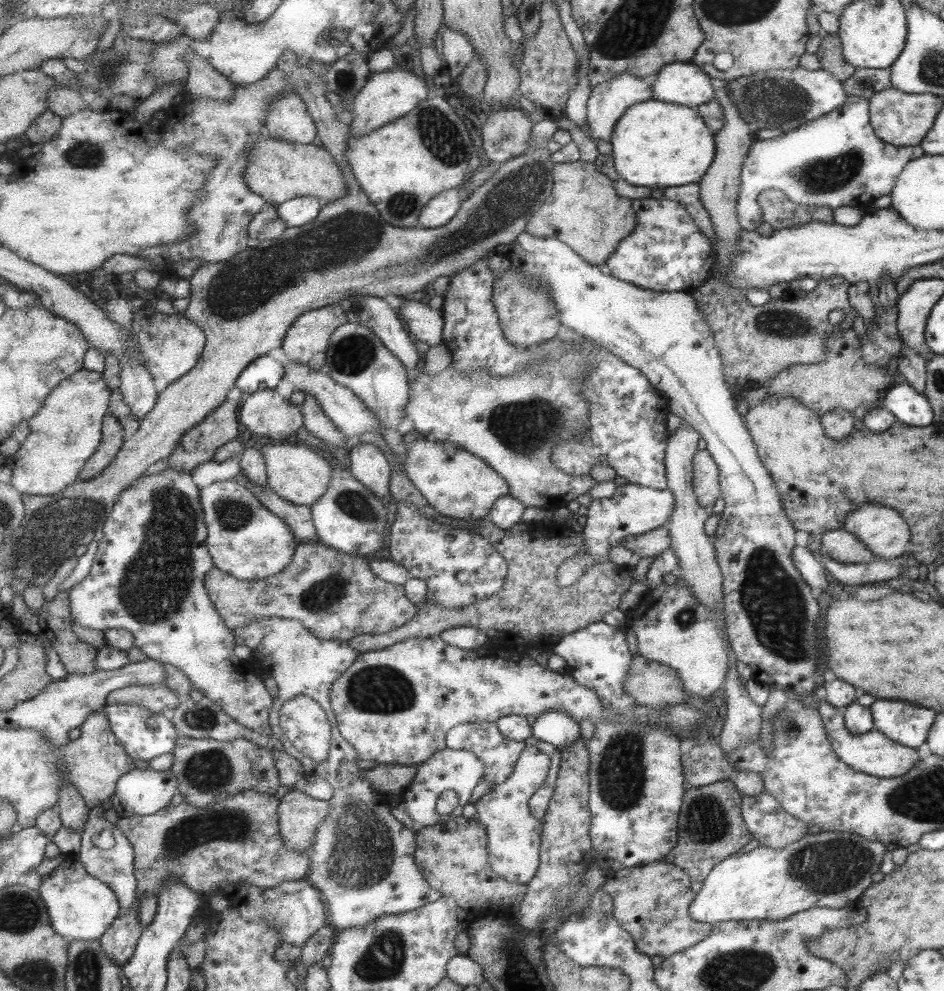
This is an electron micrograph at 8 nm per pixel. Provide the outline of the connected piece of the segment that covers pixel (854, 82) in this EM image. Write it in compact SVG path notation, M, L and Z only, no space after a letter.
M890 67L884 69L856 68L850 78L842 81L843 93L869 100L873 94L891 87L889 76Z

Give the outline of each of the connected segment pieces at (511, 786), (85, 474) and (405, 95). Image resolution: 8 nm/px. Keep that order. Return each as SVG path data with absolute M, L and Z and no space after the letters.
M528 746L518 756L514 772L502 785L491 787L487 794L474 802L475 817L486 829L489 840L487 860L490 866L510 885L526 884L532 880L539 864L543 820L530 813L529 801L548 775L550 757L536 746Z
M108 413L104 418L102 444L99 445L94 456L87 461L82 473L79 475L79 480L87 481L97 478L106 468L113 464L113 461L121 452L123 443L126 441L123 438L123 427L119 418L115 418L114 415Z
M397 65L387 72L371 75L364 90L354 100L352 108L351 135L360 137L372 133L388 122L404 117L419 106L419 101L432 90L429 82L423 82L413 71Z

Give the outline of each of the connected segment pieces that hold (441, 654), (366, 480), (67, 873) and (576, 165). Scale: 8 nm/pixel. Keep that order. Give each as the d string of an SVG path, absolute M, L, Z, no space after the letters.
M438 637L409 638L385 650L361 653L355 664L334 682L330 699L340 733L358 750L360 760L414 766L445 749L446 734L457 724L497 722L498 718L507 715L532 719L544 710L559 709L569 713L577 722L589 716L596 725L605 713L593 690L579 686L563 671L554 672L547 666L538 665L528 654L503 656L503 650L493 648L461 650L443 643Z
M359 442L351 449L351 456L347 458L349 474L363 482L377 498L381 499L387 510L391 510L393 507L389 504L393 499L389 490L391 464L385 452L373 443Z
M77 855L65 856L64 861L43 878L39 889L48 906L54 929L71 942L100 939L122 912L118 894L102 879L89 874Z
M578 159L553 163L549 172L552 177L550 196L526 221L524 232L536 237L558 238L588 263L602 268L622 238L634 229L637 215L631 210L632 200L617 194L613 182L593 166Z

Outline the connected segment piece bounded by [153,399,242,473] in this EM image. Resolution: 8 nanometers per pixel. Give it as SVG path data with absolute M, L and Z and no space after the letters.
M227 399L217 410L210 414L203 422L200 422L198 426L194 426L178 444L174 453L171 453L165 460L161 461L160 465L153 469L156 472L160 472L162 468L174 468L175 470L183 472L193 472L199 464L203 462L209 462L212 458L215 458L215 454L219 452L221 446L225 446L227 442L235 440L237 434L239 434L239 422L240 417L237 414L237 408L239 408L239 402Z

